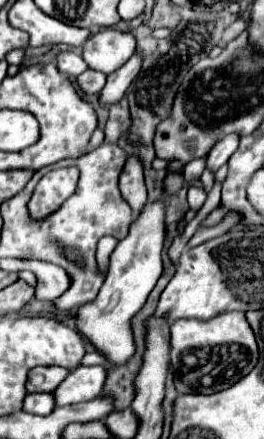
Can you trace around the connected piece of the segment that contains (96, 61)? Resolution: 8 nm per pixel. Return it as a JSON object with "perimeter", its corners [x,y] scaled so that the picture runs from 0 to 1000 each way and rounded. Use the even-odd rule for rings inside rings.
{"perimeter":[[[402,66],[348,80],[318,98],[318,139],[333,144],[341,157],[417,171],[508,125],[508,112],[515,112],[508,80]]]}

